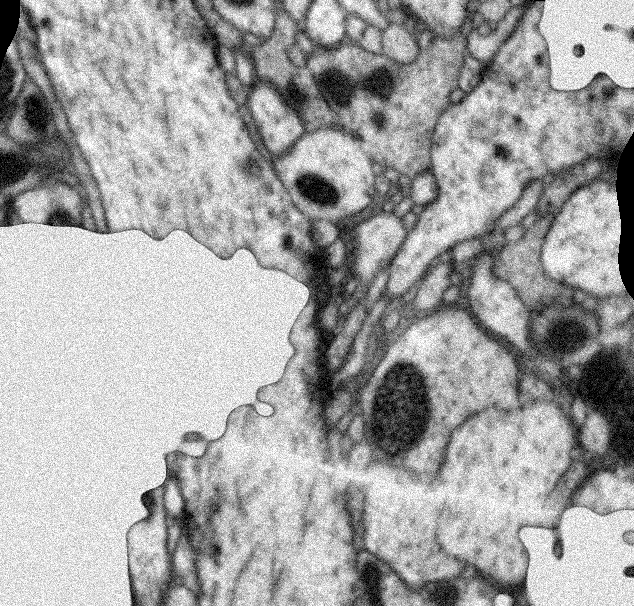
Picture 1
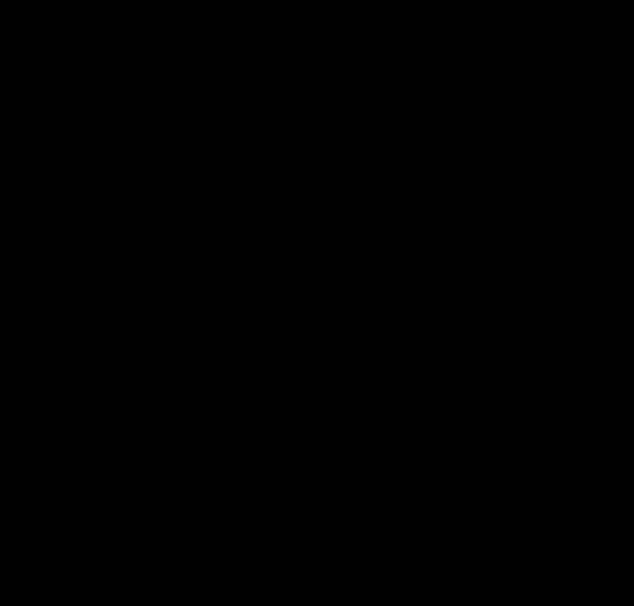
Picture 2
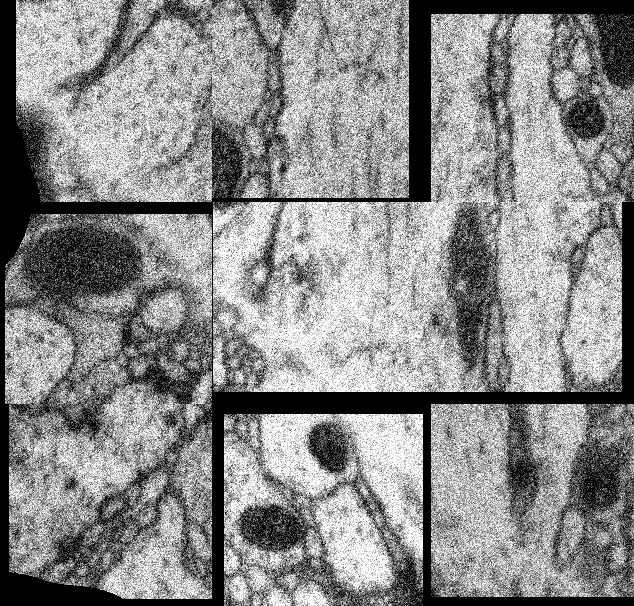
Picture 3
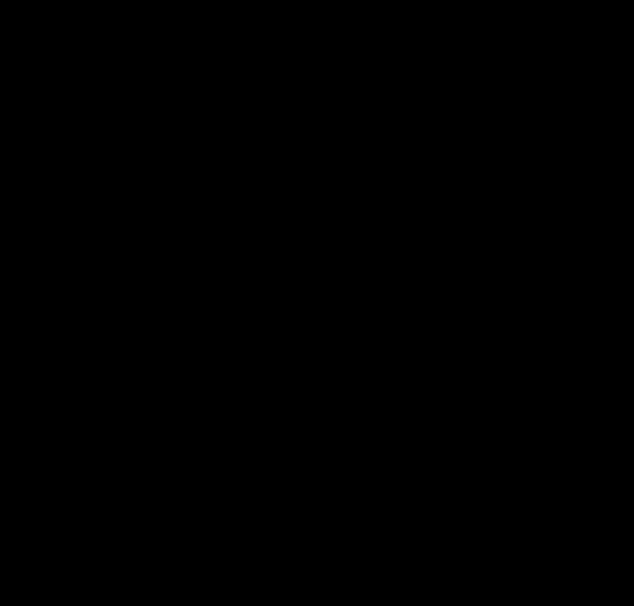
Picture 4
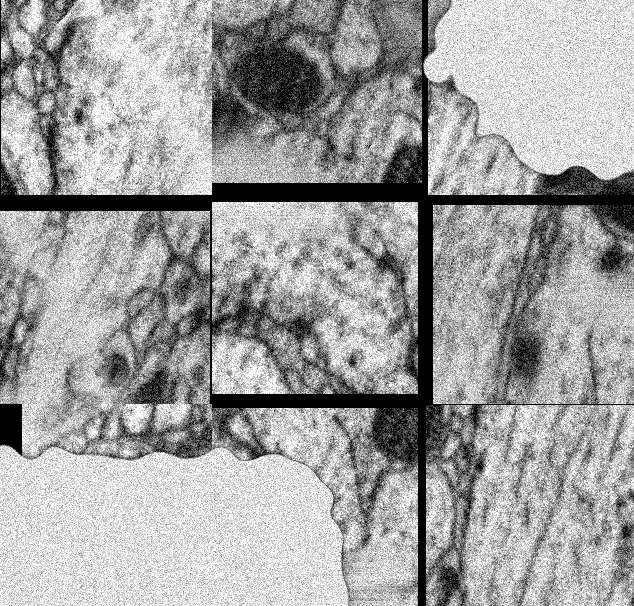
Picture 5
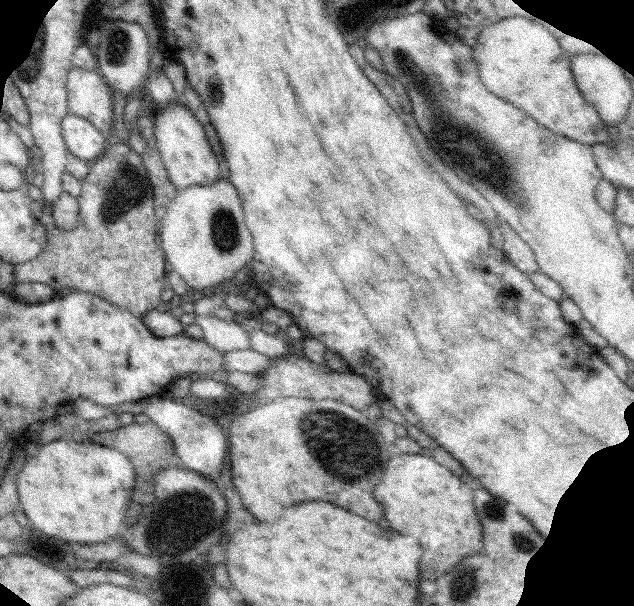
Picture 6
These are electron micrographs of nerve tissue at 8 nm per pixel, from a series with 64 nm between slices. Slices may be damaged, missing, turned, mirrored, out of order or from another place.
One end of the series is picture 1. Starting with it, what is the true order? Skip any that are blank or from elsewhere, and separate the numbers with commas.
1, 6, 5, 3

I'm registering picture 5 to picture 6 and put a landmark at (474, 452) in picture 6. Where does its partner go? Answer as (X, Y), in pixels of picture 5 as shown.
(487, 527)

